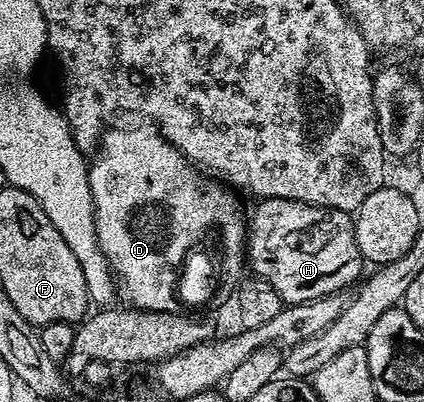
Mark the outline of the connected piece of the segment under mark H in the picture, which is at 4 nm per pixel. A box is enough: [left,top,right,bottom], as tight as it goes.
[245,197,364,305]

